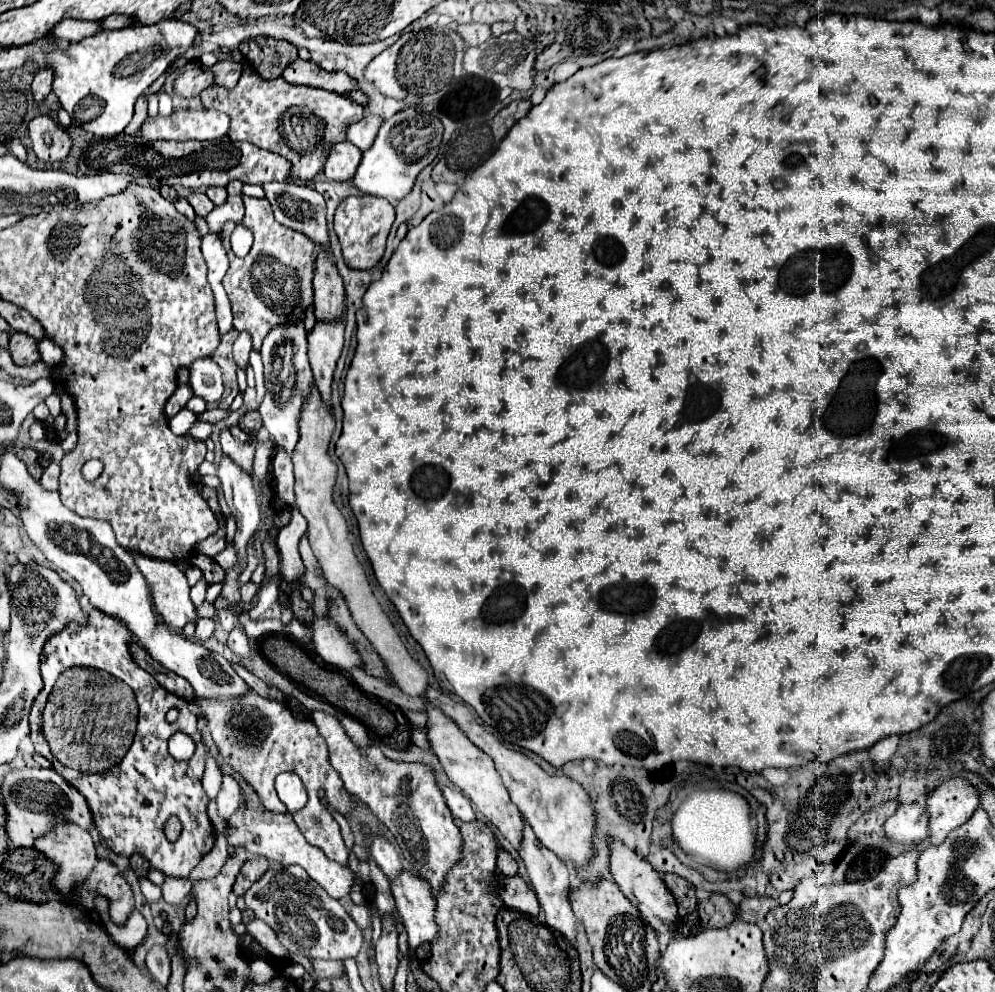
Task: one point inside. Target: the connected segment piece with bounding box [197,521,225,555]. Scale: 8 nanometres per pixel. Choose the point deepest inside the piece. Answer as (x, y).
(216, 544)

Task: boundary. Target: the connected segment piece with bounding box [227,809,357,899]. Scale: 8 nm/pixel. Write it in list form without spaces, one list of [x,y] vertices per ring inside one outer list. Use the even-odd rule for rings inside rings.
[[[239,809],[235,815],[229,817],[229,833],[227,841],[231,847],[243,845],[247,851],[251,851],[257,857],[265,857],[269,861],[279,861],[283,865],[301,865],[313,881],[317,881],[331,897],[343,899],[351,893],[353,885],[357,883],[355,873],[345,867],[337,865],[337,861],[325,857],[321,849],[309,845],[301,831],[297,829],[293,817],[289,813],[271,813],[271,811],[259,811],[259,809]]]

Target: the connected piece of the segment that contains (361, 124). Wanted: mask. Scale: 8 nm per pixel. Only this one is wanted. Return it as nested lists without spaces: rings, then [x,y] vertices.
[[[365,115],[361,121],[349,125],[349,129],[347,129],[347,141],[353,143],[355,147],[359,147],[361,151],[367,151],[373,145],[375,135],[377,135],[381,123],[383,123],[381,117],[377,117],[377,115]]]

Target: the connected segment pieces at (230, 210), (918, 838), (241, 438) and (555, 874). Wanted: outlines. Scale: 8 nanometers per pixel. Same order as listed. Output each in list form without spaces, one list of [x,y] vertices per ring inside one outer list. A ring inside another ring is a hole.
[[[229,197],[225,205],[221,207],[215,207],[207,217],[205,217],[207,225],[209,225],[209,231],[213,233],[219,233],[223,223],[227,221],[235,221],[235,197]]]
[[[911,803],[911,805],[901,805],[895,811],[895,815],[891,815],[885,821],[883,829],[893,843],[919,845],[929,835],[927,823],[929,823],[929,815],[925,811],[925,805]]]
[[[239,427],[225,429],[221,433],[221,447],[229,459],[233,459],[245,473],[251,475],[255,447],[257,447],[257,439],[253,435],[243,433]]]
[[[525,821],[525,827],[523,827],[523,841],[521,841],[521,849],[519,849],[519,855],[527,867],[527,873],[529,873],[529,879],[533,883],[533,889],[537,893],[537,899],[541,903],[541,907],[545,909],[547,913],[547,925],[555,931],[559,931],[571,945],[575,945],[575,915],[573,915],[573,909],[571,909],[571,903],[569,903],[569,889],[571,889],[571,883],[569,883],[569,873],[567,873],[567,865],[557,859],[557,855],[549,849],[545,849],[545,845],[541,845],[541,841],[537,841],[533,829],[529,829],[529,823]]]

